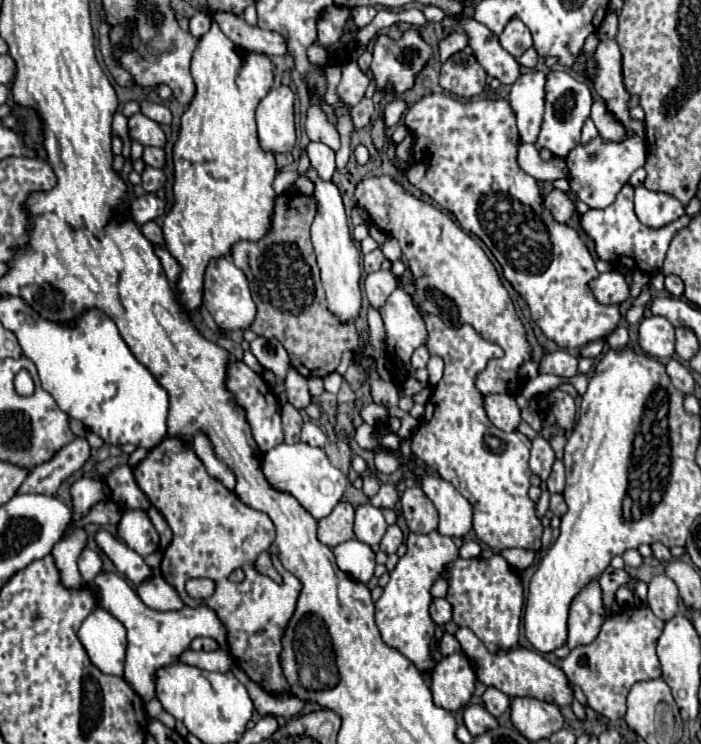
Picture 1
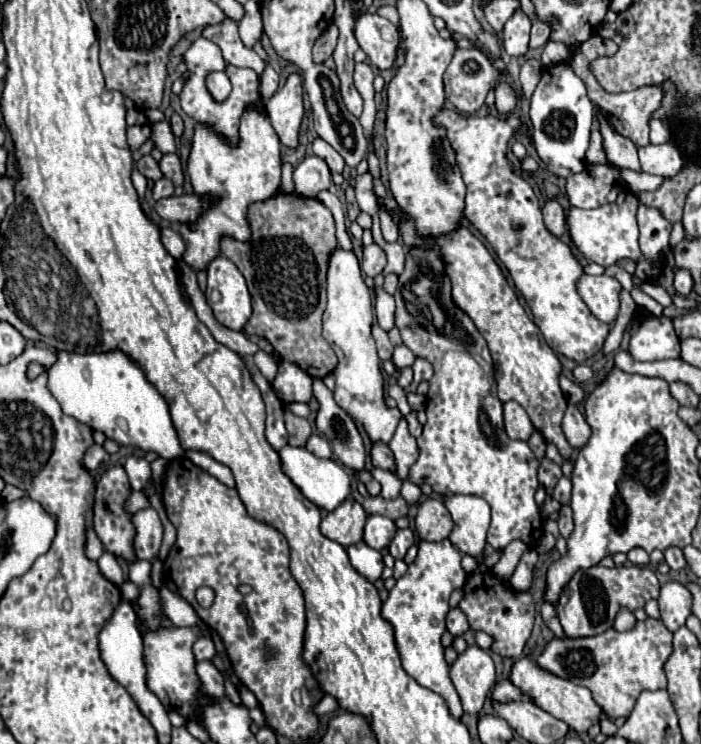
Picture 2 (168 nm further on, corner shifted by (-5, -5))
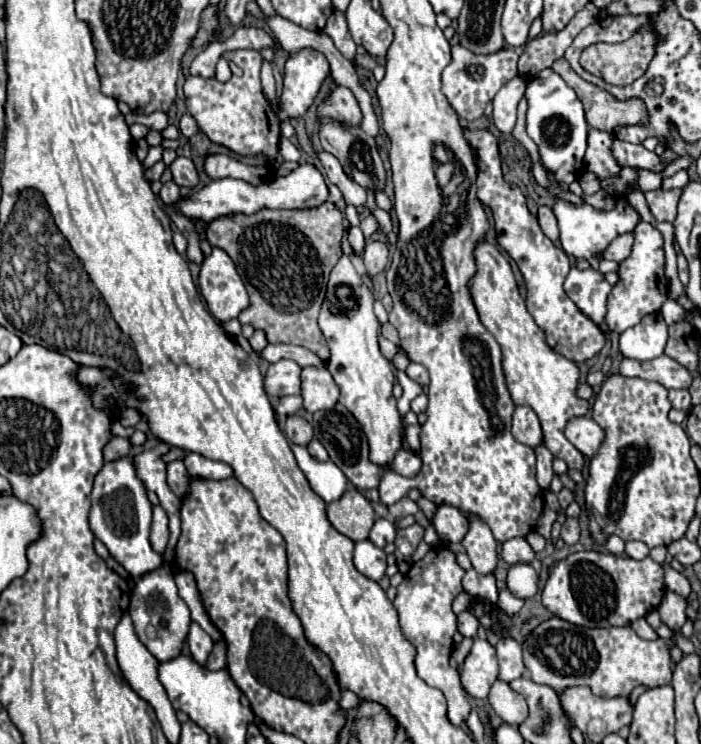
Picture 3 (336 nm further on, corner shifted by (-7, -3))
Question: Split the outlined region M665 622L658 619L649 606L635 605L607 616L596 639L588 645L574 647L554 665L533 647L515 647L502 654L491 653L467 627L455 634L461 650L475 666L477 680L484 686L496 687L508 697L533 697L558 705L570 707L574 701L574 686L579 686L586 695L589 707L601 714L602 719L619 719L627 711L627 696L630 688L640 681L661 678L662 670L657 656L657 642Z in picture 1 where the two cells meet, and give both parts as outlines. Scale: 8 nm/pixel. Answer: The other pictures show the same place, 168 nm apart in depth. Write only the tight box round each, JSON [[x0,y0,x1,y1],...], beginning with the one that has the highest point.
[[556,606,664,722],[455,627,574,708]]

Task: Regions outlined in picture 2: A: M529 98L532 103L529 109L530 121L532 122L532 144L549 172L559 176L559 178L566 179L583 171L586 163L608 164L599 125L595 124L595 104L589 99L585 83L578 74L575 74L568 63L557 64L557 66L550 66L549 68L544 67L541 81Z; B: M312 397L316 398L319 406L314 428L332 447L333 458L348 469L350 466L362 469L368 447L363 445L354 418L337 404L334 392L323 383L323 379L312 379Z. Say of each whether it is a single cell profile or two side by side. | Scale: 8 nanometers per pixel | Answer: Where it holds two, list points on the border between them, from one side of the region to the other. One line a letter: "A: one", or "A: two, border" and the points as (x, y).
A: two, border (594, 123), (589, 132), (589, 142), (585, 152), (586, 162)
B: one

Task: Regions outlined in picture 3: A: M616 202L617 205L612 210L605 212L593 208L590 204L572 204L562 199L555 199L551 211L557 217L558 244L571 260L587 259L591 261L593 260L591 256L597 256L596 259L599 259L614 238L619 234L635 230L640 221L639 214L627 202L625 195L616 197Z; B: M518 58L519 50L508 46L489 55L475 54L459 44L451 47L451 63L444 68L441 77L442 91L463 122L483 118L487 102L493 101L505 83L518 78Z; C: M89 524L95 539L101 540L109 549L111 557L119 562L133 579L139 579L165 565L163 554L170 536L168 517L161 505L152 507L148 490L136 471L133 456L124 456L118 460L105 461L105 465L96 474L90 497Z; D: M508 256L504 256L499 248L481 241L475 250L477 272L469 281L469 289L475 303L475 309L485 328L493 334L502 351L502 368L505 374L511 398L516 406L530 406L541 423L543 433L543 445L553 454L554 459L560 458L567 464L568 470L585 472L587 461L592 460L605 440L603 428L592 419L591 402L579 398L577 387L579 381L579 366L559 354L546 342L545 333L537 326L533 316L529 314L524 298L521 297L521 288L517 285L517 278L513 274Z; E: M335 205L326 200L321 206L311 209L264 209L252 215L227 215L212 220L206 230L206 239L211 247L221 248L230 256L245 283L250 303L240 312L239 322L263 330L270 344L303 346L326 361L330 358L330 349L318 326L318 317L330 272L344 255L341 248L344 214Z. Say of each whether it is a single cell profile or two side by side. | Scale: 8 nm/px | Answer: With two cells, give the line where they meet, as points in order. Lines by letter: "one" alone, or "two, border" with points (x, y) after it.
A: one
B: one
C: two, border (152, 507), (149, 543), (155, 551), (162, 555)
D: two, border (588, 415), (573, 417), (563, 430), (564, 435), (587, 460)
E: one

